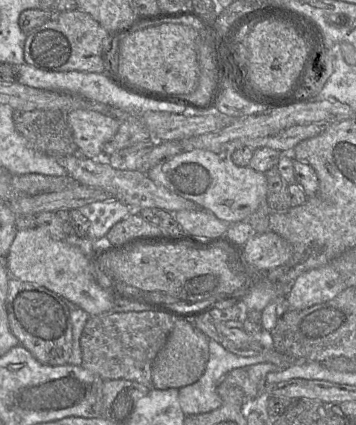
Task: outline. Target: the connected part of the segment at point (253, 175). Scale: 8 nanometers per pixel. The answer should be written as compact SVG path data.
M294 125L276 135L266 137L242 137L224 143L218 152L194 149L183 150L164 163L150 169L147 176L173 193L196 203L200 208L212 212L221 221L234 224L246 221L266 201L267 179L265 173L248 166L237 166L232 161L232 154L242 147L258 149L269 147L281 153L291 153L294 147L303 140L322 133L328 125Z

